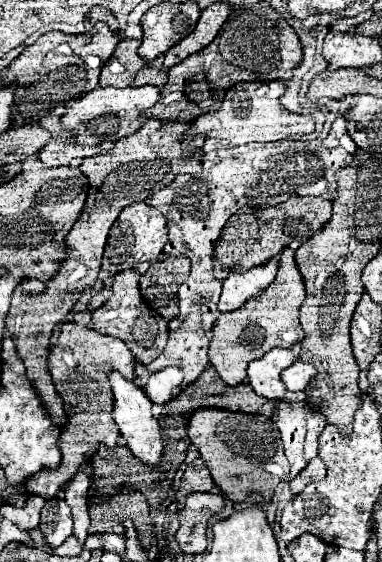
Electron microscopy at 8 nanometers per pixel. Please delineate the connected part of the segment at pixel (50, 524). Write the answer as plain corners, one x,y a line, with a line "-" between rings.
48,498
42,508
40,526
50,546
60,546
72,534
70,506
64,498

